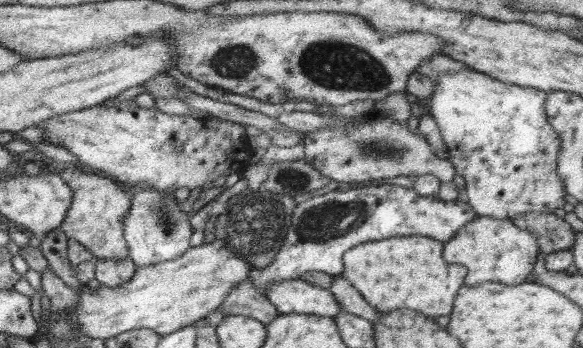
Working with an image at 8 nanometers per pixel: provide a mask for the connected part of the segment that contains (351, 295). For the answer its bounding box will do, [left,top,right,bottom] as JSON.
[328,275,380,323]

